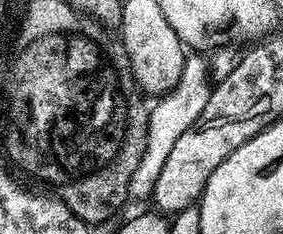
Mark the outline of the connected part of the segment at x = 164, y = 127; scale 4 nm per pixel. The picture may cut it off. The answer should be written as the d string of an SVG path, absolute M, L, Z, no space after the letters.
M189 54L184 57L181 78L177 86L169 93L164 93L148 111L147 133L144 135L145 145L137 168L130 176L128 195L133 198L150 197L154 193L157 175L160 174L166 158L169 156L177 138L181 136L200 116L211 97L211 81L207 76L207 66L199 54Z

